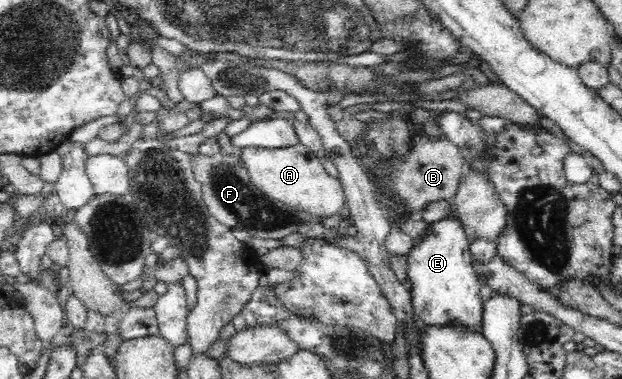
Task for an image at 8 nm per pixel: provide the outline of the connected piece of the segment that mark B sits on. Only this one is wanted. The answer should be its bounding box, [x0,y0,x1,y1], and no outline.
[390,134,463,216]

